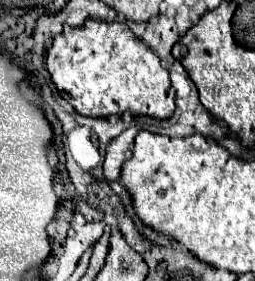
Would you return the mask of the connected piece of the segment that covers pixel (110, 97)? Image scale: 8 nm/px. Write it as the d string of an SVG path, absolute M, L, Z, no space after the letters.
M87 19L83 27L65 25L61 35L53 37L47 49L47 71L55 83L59 95L85 117L107 117L107 115L147 115L153 119L169 119L175 111L175 89L171 89L169 73L161 67L159 57L151 53L141 39L137 39L125 23L105 23Z

